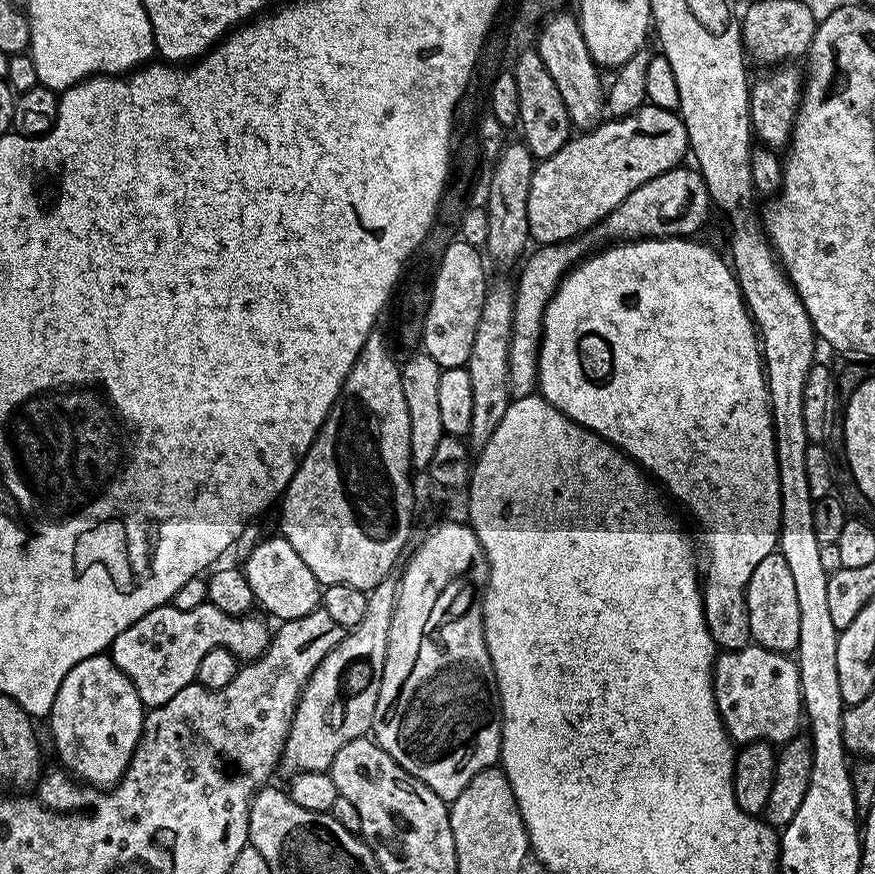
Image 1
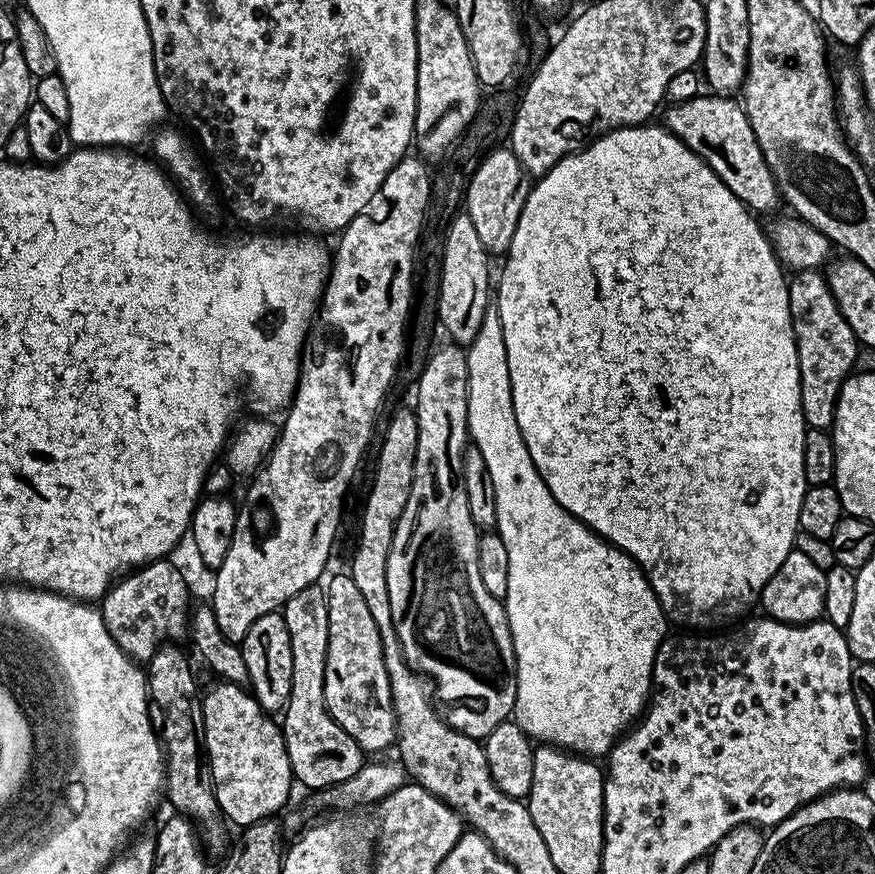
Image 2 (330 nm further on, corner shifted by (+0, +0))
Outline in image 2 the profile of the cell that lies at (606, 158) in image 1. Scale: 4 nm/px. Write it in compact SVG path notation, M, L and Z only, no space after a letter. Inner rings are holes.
M701 94L681 104L672 104L662 119L663 127L704 159L710 170L714 170L714 174L718 174L718 178L722 178L753 213L772 212L782 204L780 187L772 177L743 107L732 100L735 99L724 94Z

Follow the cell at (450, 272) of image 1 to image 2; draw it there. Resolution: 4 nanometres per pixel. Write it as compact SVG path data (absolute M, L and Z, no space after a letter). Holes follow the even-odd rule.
M467 214L452 217L444 236L444 255L440 269L440 297L436 307L438 324L448 331L447 339L451 343L467 346L478 338L478 330L482 326L482 318L490 306L490 288L488 292L488 260L478 233L474 230L474 222L470 222Z

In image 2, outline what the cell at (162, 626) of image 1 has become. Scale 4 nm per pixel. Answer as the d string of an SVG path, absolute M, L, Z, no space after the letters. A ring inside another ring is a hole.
M168 558L145 564L117 579L102 597L98 611L106 630L132 660L151 660L165 642L180 642L189 631L188 584L176 568Z

